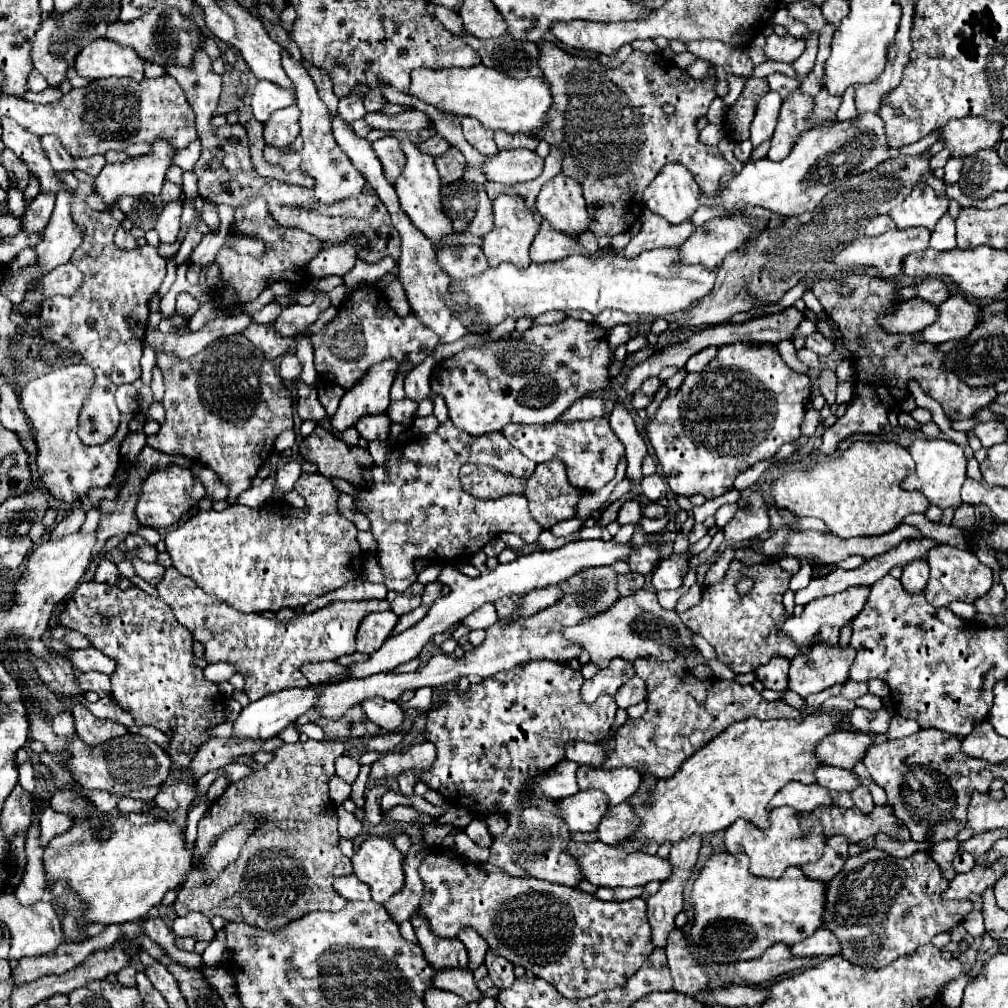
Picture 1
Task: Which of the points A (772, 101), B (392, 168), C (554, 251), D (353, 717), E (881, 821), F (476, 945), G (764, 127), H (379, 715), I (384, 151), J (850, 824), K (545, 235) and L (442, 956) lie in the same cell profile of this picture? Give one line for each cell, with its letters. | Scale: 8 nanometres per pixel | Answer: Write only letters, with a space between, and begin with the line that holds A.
A G
B I
C K
D
E J
F
H
L

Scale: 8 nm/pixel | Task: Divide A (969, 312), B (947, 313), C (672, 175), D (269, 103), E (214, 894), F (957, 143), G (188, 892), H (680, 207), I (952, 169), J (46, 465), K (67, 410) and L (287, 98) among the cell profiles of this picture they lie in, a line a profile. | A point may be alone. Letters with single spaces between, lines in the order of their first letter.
A B
C H
D L
E G
F
I
J K

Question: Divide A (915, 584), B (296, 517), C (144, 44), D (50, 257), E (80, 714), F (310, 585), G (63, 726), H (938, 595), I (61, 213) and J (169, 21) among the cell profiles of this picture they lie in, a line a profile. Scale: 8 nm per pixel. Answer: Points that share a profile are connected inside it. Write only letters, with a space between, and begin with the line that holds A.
A
B F
C J
D I
E
G
H

